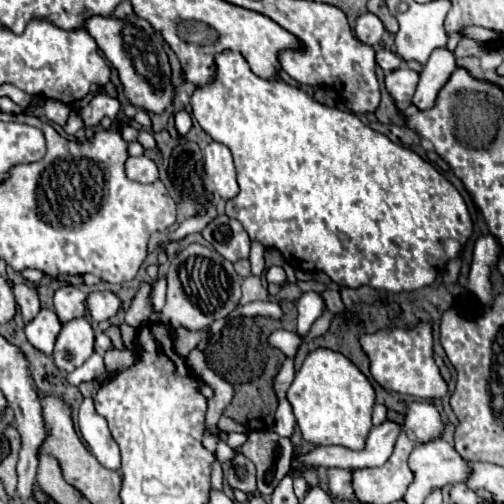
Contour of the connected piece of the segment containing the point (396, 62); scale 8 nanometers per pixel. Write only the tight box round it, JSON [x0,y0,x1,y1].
[376,48,402,72]

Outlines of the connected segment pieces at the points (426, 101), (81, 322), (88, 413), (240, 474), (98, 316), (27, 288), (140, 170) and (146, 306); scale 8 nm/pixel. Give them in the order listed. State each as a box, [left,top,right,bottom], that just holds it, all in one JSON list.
[[412,46,456,108],[52,318,94,372],[78,398,120,470],[226,454,256,494],[86,292,120,322],[14,284,40,322],[126,156,158,182],[126,282,154,328]]

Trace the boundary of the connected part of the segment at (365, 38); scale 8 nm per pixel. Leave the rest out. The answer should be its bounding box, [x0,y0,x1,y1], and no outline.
[354,12,386,46]

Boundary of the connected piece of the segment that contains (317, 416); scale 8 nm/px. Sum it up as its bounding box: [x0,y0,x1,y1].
[288,348,376,450]

